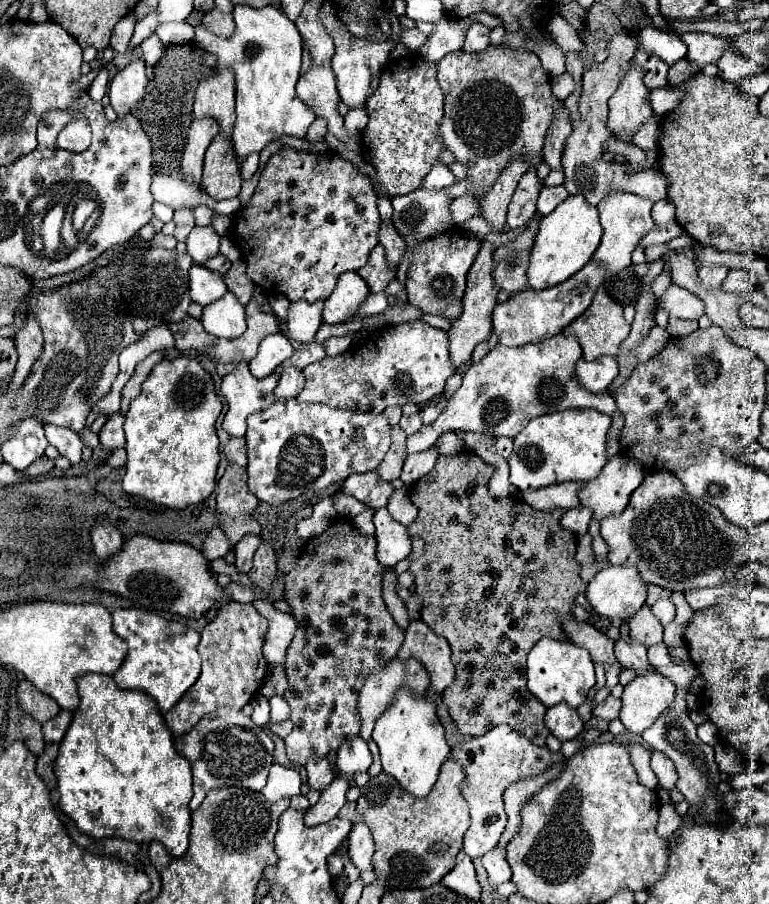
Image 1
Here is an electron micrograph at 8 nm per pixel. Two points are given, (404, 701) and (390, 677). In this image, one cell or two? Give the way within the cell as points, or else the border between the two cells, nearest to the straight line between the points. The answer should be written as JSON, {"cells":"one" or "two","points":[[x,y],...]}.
{"cells":"two","points":[[372,740],[375,722],[392,704],[396,693],[400,689],[409,689],[412,693],[415,693],[415,696],[425,696]]}

